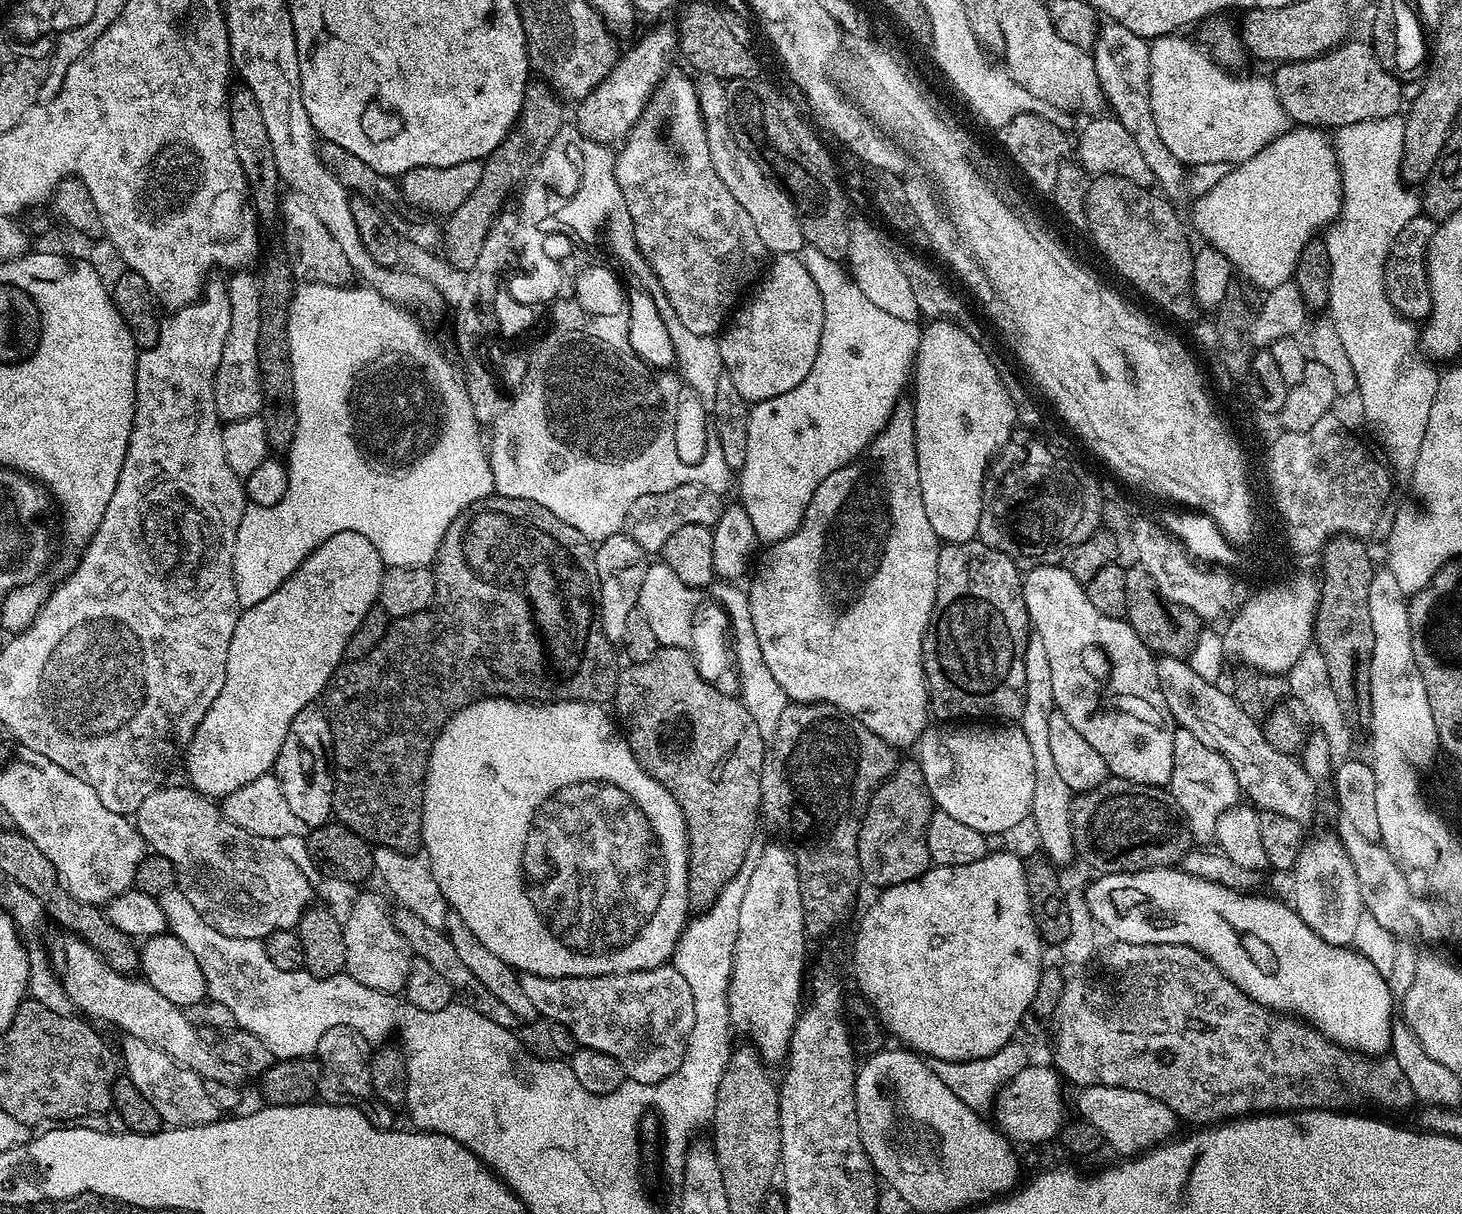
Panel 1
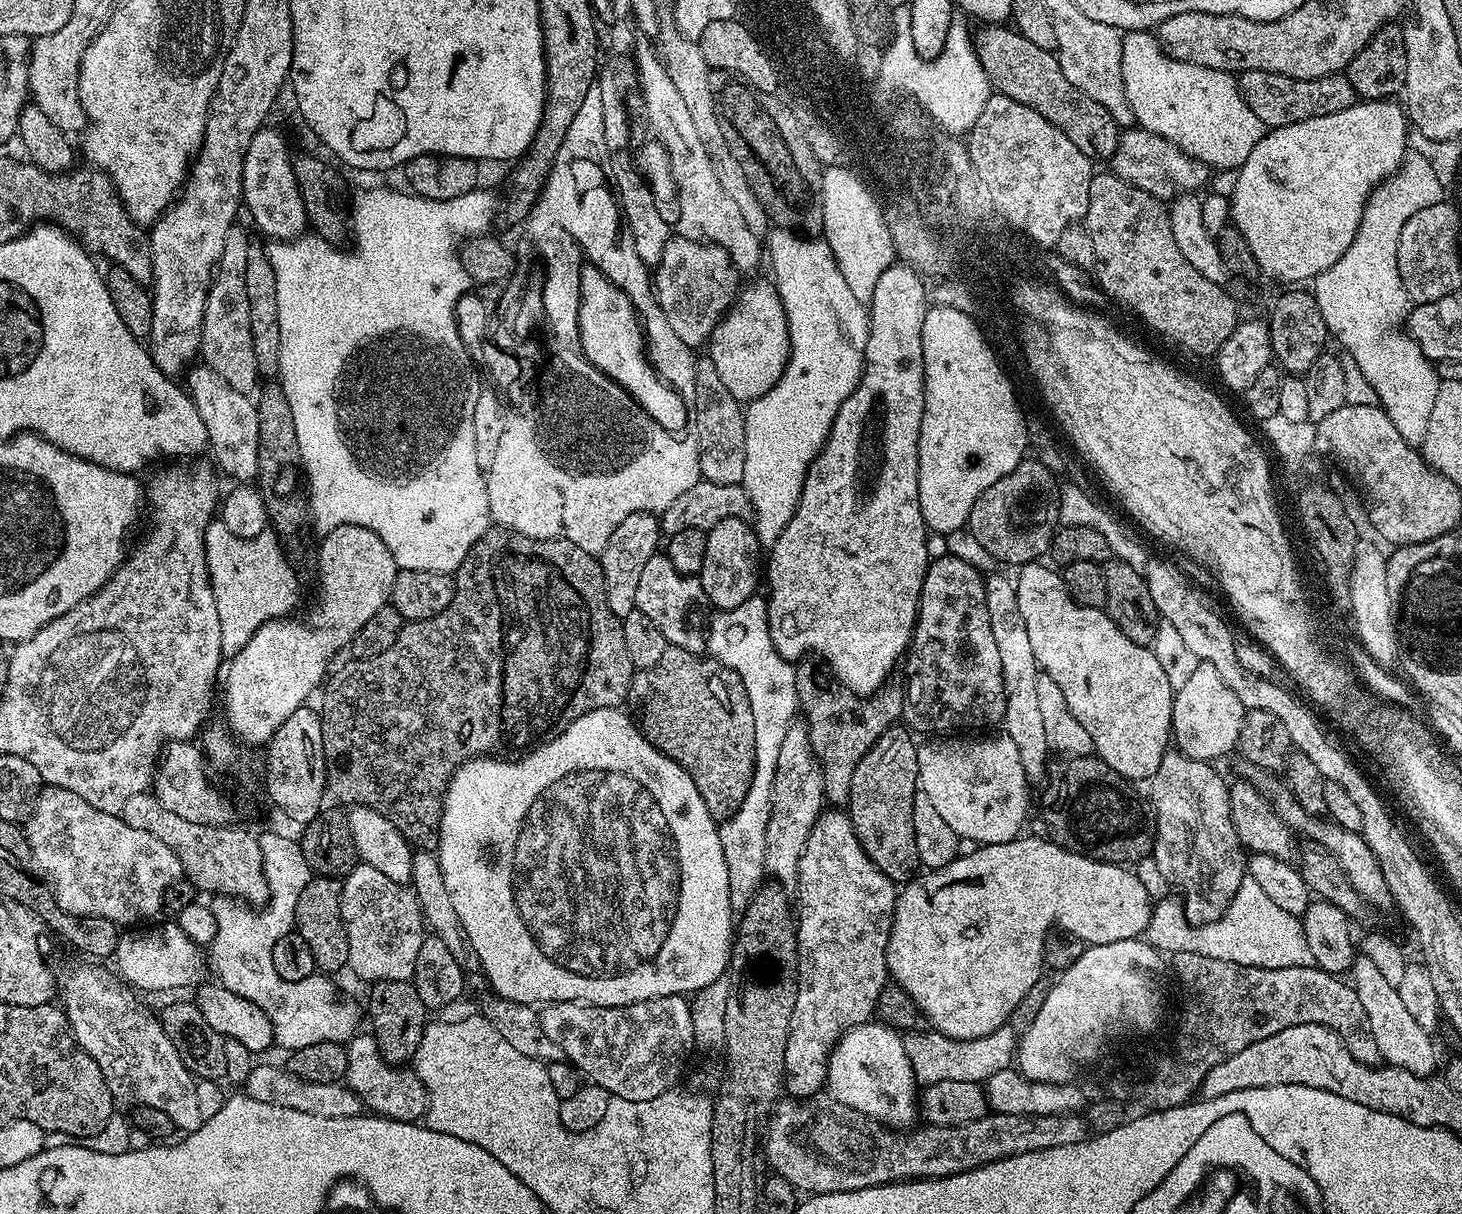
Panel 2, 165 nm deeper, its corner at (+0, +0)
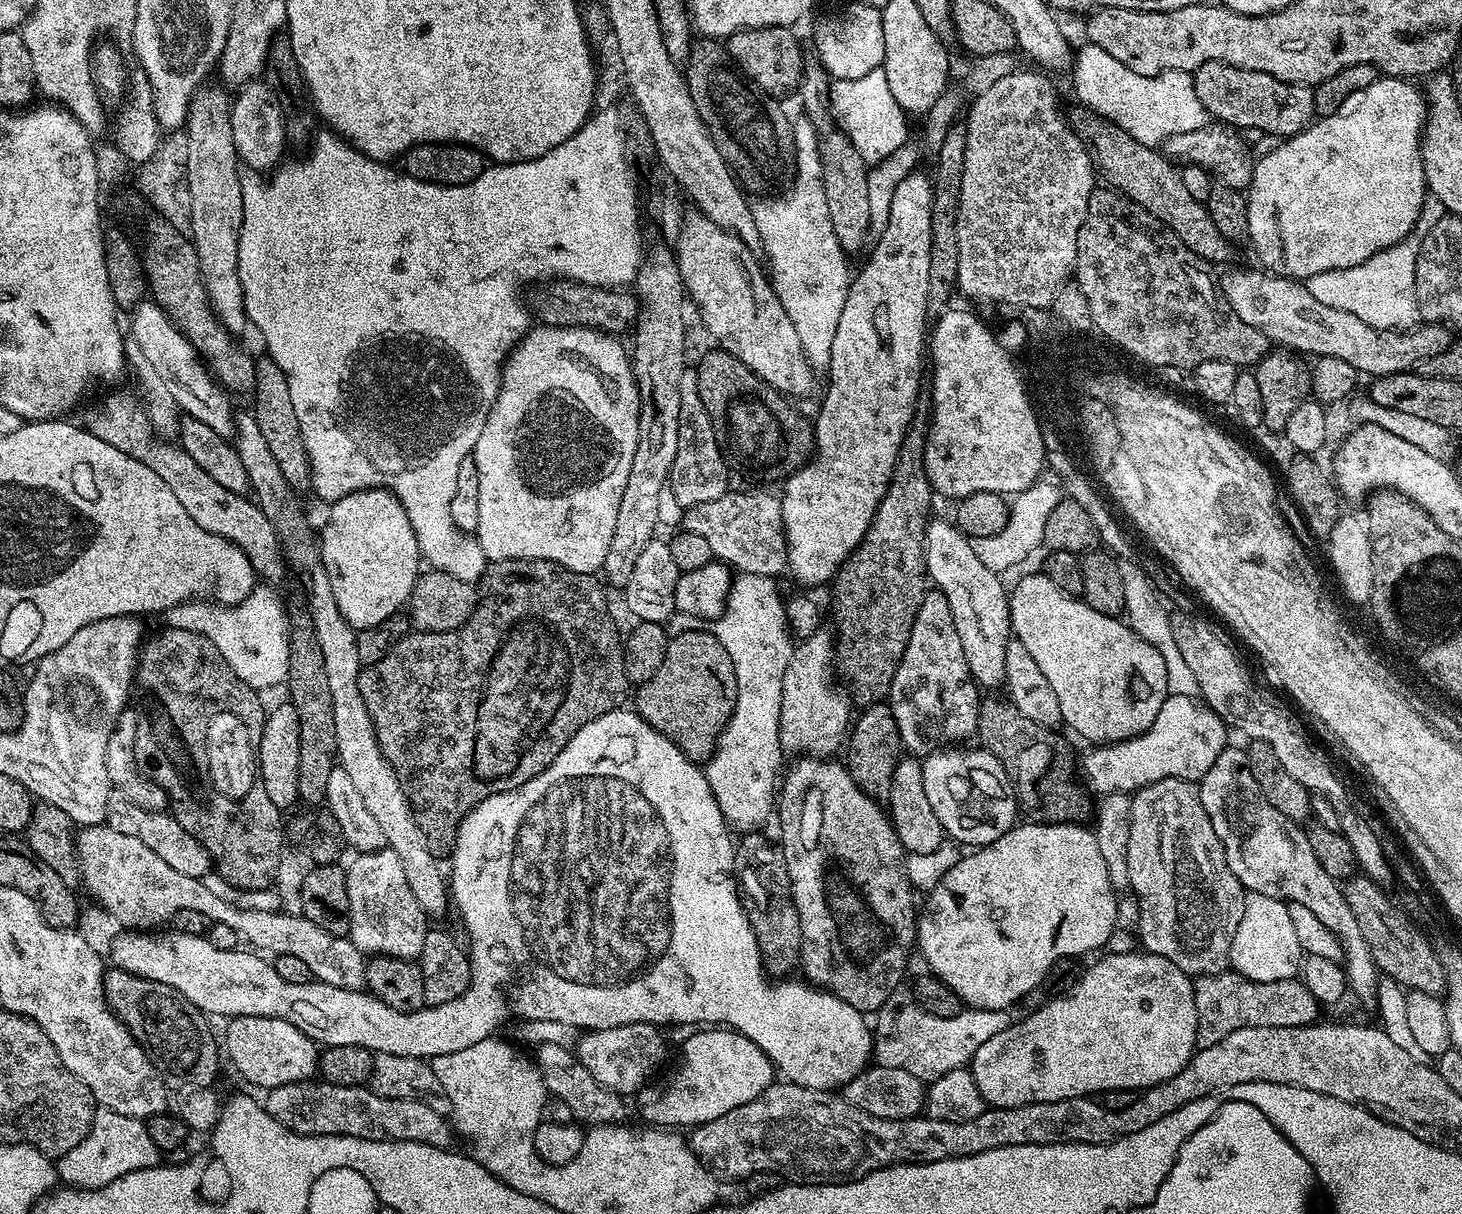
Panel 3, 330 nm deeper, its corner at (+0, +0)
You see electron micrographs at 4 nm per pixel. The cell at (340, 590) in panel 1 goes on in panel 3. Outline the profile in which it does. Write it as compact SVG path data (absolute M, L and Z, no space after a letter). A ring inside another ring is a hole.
M367 488L348 494L346 498L335 501L331 508L324 533L321 531L318 536L322 559L328 566L330 590L334 590L338 610L342 610L350 627L359 630L378 626L378 622L386 622L386 618L397 615L407 605L416 579L422 574L422 557L414 526L410 526L402 502L398 502L396 495L387 488Z

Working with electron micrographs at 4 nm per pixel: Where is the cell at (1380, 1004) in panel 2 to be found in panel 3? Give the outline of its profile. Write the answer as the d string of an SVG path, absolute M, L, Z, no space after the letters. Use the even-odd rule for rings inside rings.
M1227 746L1224 748L1218 754L1210 770L1206 771L1206 776L1199 780L1198 787L1202 806L1224 847L1227 866L1230 867L1230 872L1238 878L1245 891L1284 899L1310 910L1318 918L1318 922L1322 922L1322 926L1326 926L1340 938L1340 945L1344 947L1342 967L1348 978L1351 995L1356 995L1371 1010L1375 1009L1377 1007L1377 988L1381 977L1378 975L1374 958L1370 954L1370 946L1366 946L1366 938L1362 938L1362 930L1358 930L1358 921L1346 903L1344 891L1341 885L1330 878L1330 874L1319 865L1318 858L1310 848L1305 829L1297 821L1286 818L1282 810L1274 810L1274 806L1266 802L1266 794L1262 794L1258 782L1254 782L1254 774L1250 774L1247 751L1243 747Z

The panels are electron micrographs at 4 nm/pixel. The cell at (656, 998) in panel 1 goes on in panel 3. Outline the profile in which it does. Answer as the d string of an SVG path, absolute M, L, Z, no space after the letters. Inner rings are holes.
M627 1024L602 1030L588 1030L575 1041L576 1059L608 1088L617 1094L635 1094L649 1083L652 1071L664 1060L664 1036L655 1024Z

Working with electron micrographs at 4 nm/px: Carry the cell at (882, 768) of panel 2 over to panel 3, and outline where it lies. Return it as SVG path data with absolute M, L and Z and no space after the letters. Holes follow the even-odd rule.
M891 703L870 704L861 712L864 713L860 717L859 715L855 717L846 736L846 752L848 748L846 767L856 785L867 796L871 796L877 802L884 802L890 794L890 782L894 778L896 762L902 756L900 731L894 722Z

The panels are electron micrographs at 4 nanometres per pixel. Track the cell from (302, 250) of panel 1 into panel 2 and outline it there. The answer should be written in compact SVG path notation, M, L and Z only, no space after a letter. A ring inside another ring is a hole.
M265 126L258 130L258 134L254 134L254 138L250 138L250 146L246 150L246 162L242 166L243 207L252 215L253 222L266 235L272 236L268 238L276 242L294 240L298 236L303 236L309 227L306 206L302 206L302 194L298 190L298 182L294 178L292 158L293 153L288 152L288 144L284 141L283 134L275 132L271 126Z

